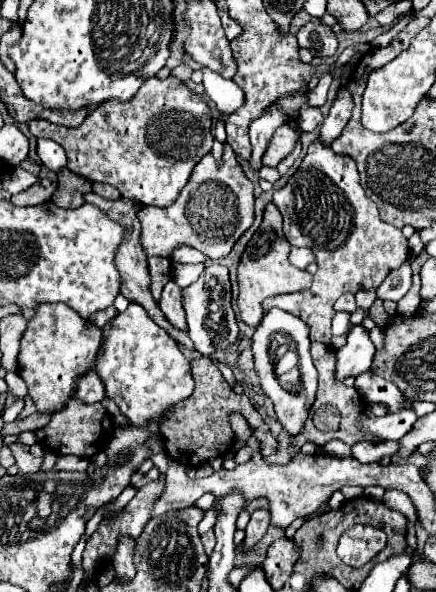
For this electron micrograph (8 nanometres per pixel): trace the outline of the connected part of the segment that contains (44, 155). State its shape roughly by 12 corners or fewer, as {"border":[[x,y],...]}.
{"border":[[39,138],[37,154],[45,168],[67,166],[65,150],[53,140]]}

